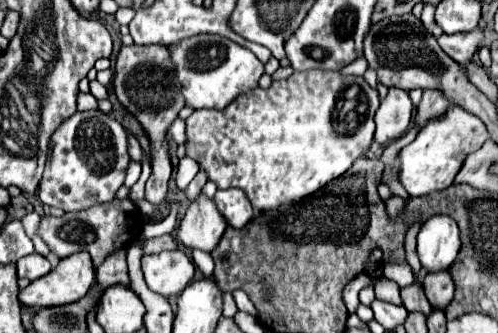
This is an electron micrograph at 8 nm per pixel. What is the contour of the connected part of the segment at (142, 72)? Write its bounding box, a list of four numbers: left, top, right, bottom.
[113,45,185,205]

